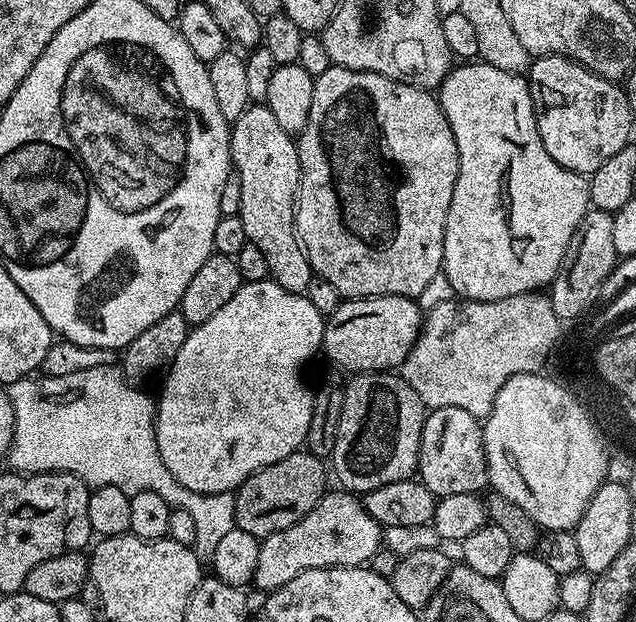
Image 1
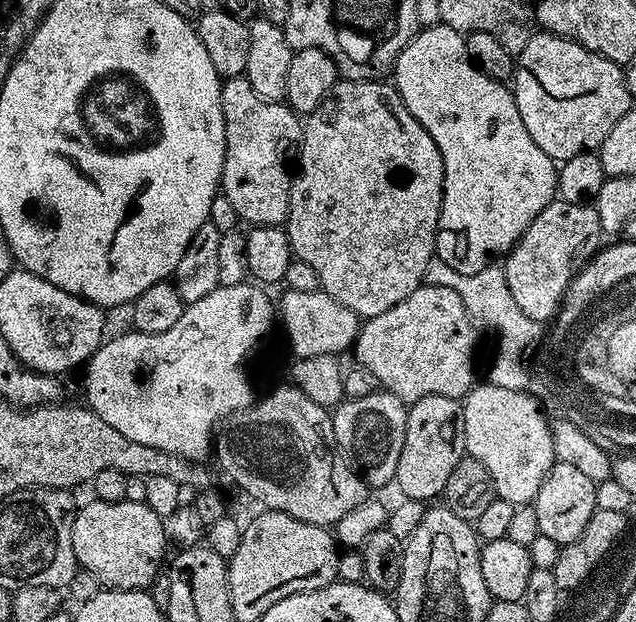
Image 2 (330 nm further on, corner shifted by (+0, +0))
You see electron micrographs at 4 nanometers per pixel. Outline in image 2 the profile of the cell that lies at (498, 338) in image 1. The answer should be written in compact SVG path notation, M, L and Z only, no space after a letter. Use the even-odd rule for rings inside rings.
M423 283L414 290L414 294L398 302L398 306L377 316L369 316L361 323L354 345L355 363L371 370L377 376L381 389L394 393L405 405L411 406L415 400L427 396L460 400L472 391L478 380L472 369L472 359L476 356L476 330L477 325L454 290Z

